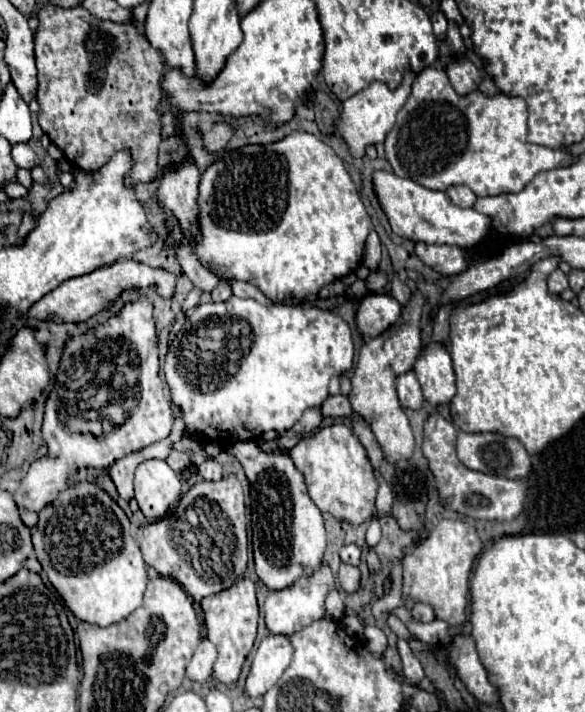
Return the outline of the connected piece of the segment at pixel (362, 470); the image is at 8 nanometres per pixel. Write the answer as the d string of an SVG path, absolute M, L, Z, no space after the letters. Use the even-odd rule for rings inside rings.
M343 423L323 427L283 453L287 453L297 471L301 471L309 497L321 513L333 513L335 517L353 525L361 525L365 519L373 517L377 481L363 445L349 427Z

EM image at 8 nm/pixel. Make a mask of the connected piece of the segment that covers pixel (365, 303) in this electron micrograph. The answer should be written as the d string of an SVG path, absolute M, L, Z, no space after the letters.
M365 295L357 309L357 329L365 337L377 337L393 325L399 315L401 305L391 295Z

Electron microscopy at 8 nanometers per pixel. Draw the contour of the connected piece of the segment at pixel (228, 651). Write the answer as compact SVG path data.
M241 579L233 583L225 593L217 593L213 597L205 597L201 601L201 609L205 615L205 627L207 627L207 639L217 647L219 657L215 661L213 673L215 679L223 685L233 685L241 673L241 667L245 663L247 653L253 647L255 635L257 635L257 597L255 597L255 585L251 579Z

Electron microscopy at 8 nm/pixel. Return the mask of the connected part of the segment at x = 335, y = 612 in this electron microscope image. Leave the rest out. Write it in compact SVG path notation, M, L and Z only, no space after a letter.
M331 589L331 593L327 593L327 597L325 597L325 619L341 621L343 615L345 615L343 609L345 609L345 605L343 605L343 599L341 599L339 591Z

